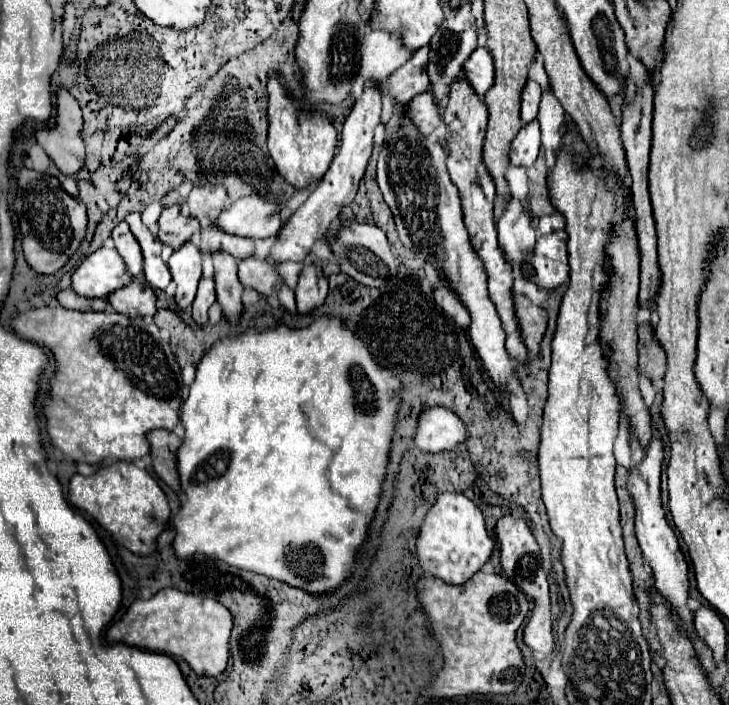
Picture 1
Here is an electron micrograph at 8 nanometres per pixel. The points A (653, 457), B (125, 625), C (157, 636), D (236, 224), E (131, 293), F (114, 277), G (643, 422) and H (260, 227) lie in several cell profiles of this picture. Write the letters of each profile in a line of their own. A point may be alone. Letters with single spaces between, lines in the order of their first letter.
A
B C
D H
E
F
G

